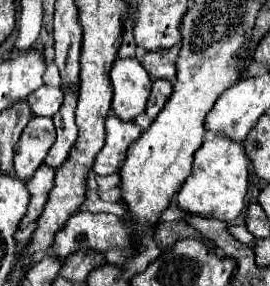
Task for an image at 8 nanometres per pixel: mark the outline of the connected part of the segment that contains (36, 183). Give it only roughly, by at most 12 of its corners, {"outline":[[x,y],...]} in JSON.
{"outline":[[41,165],[27,181],[29,209],[21,229],[37,221],[53,189],[55,171]]}

